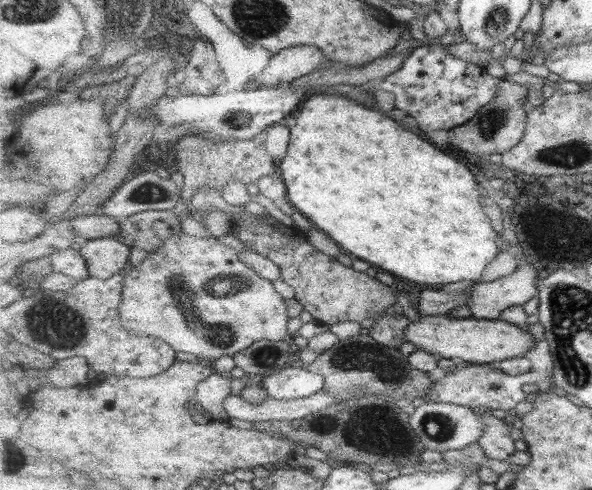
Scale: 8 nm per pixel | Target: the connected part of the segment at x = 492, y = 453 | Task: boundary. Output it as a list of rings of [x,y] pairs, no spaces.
[[[484,410],[479,411],[479,414],[484,423],[484,432],[477,442],[483,449],[486,459],[508,461],[511,459],[511,455],[517,453],[511,423],[505,423],[504,418],[498,419],[487,415]]]

